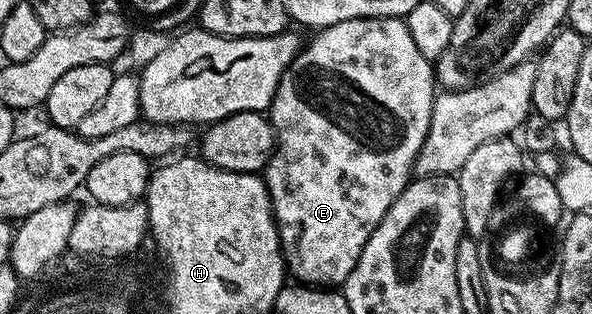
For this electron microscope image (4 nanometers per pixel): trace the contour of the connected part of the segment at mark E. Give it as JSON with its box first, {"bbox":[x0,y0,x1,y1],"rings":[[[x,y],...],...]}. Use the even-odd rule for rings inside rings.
{"bbox":[265,16,437,286],"rings":[[[370,16],[337,22],[328,28],[318,29],[311,41],[304,43],[290,66],[285,70],[281,82],[275,91],[275,97],[269,109],[269,119],[275,128],[275,153],[265,169],[265,179],[271,209],[275,215],[275,225],[279,231],[279,241],[283,247],[283,263],[286,271],[296,276],[303,286],[341,286],[349,278],[353,266],[357,266],[357,258],[361,258],[361,250],[365,250],[365,242],[369,242],[369,234],[377,230],[381,218],[397,202],[399,195],[407,189],[413,179],[415,159],[421,150],[421,142],[425,142],[425,134],[429,134],[433,102],[437,95],[437,81],[432,61],[417,50],[406,19],[398,16]]]}

